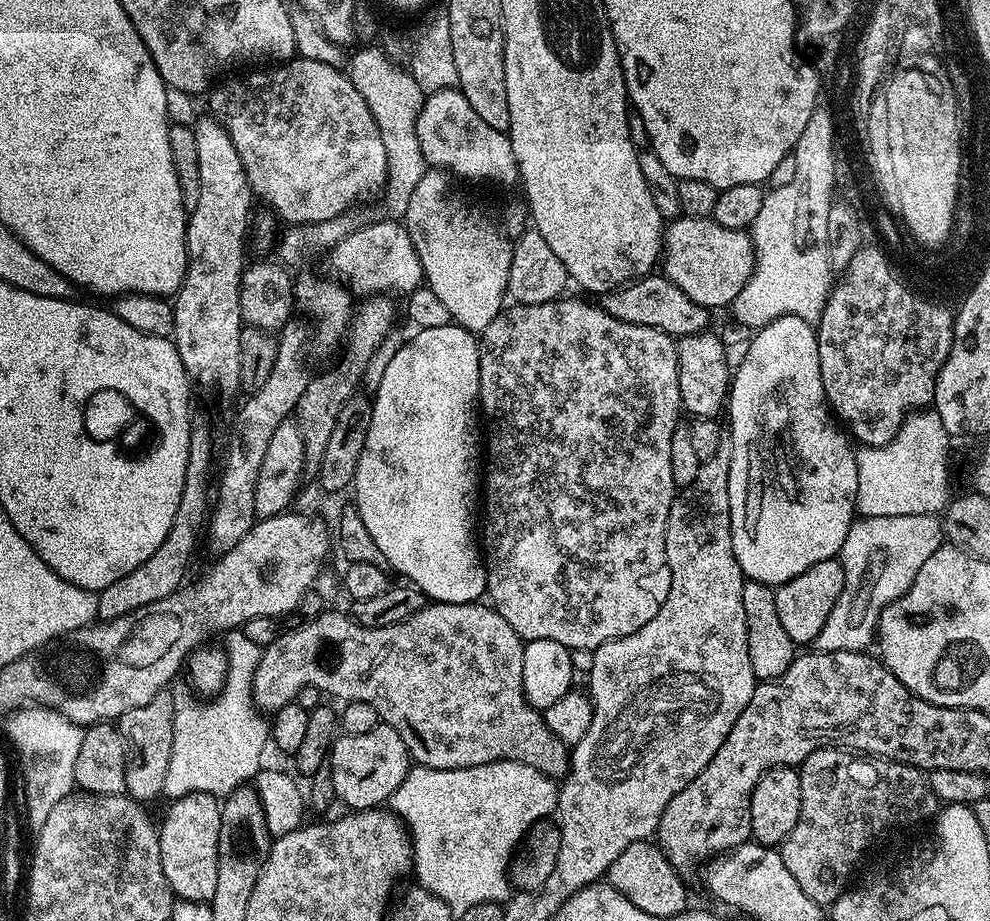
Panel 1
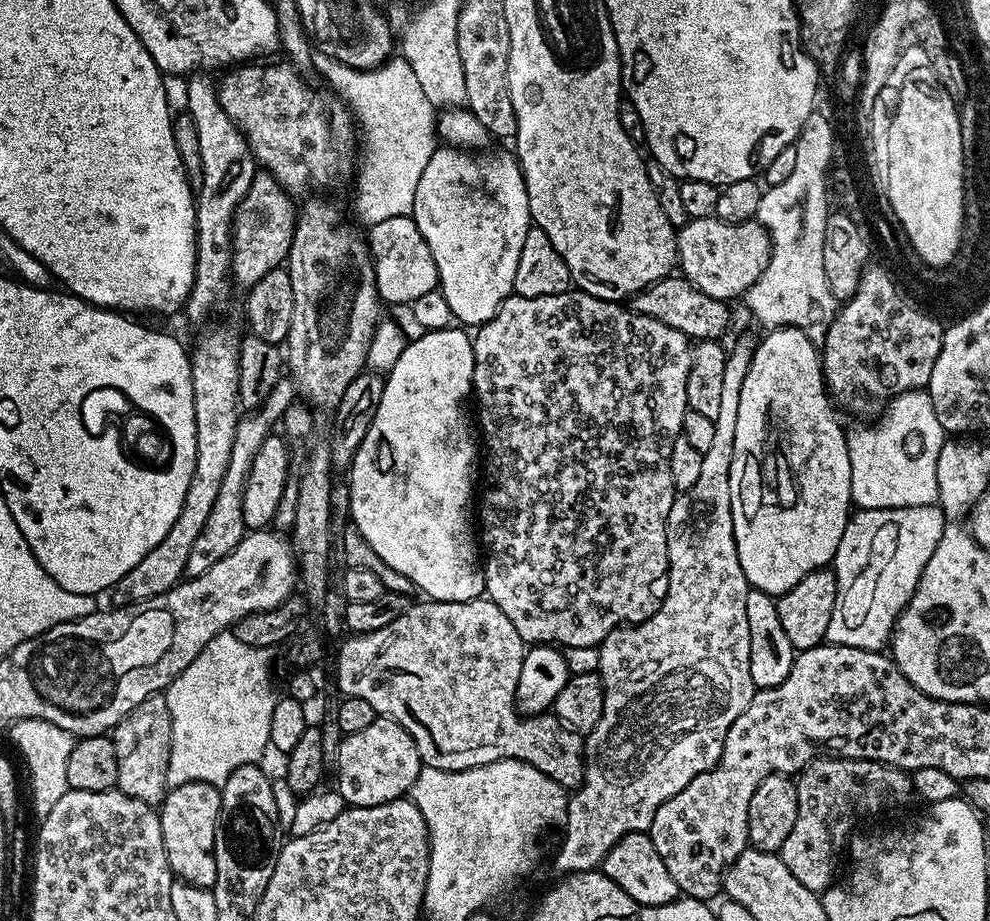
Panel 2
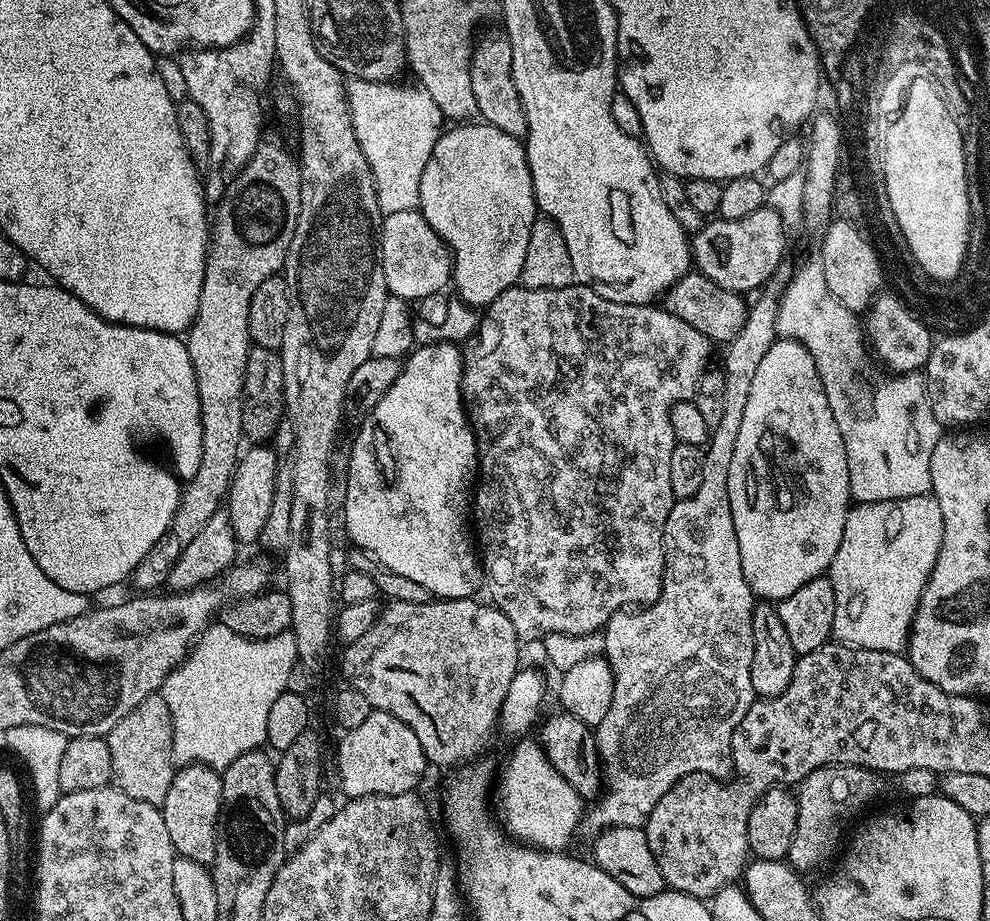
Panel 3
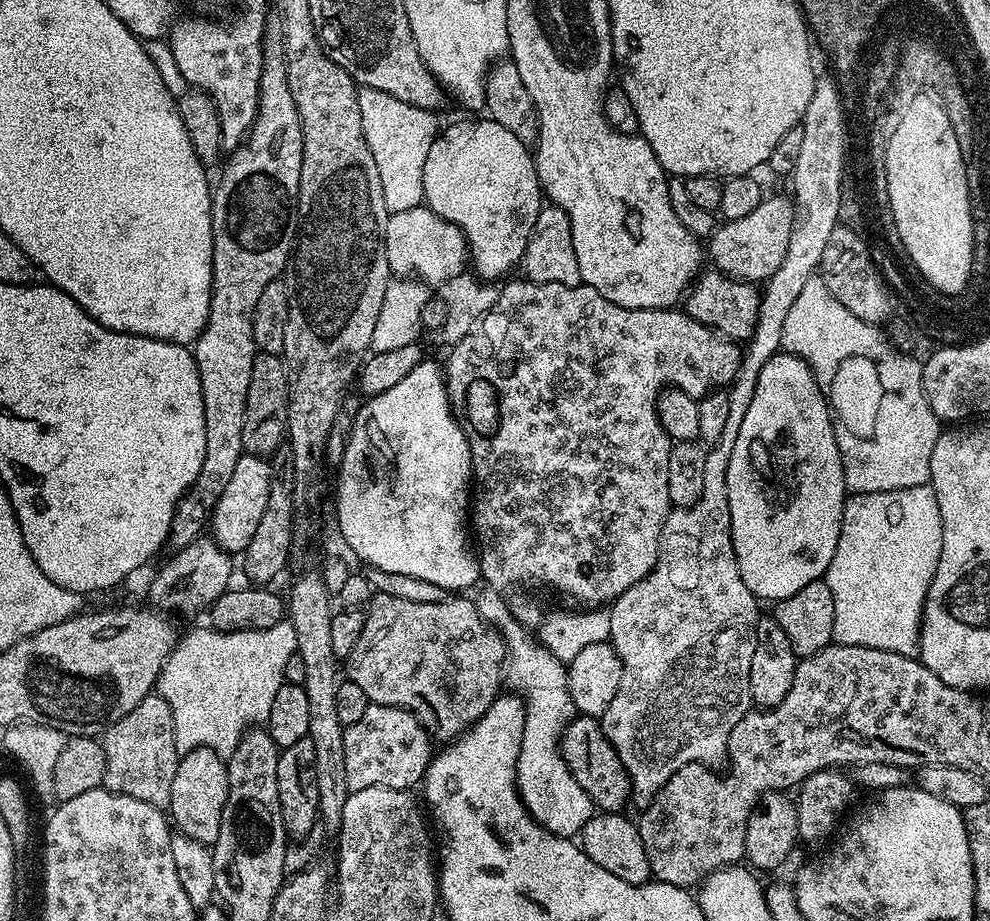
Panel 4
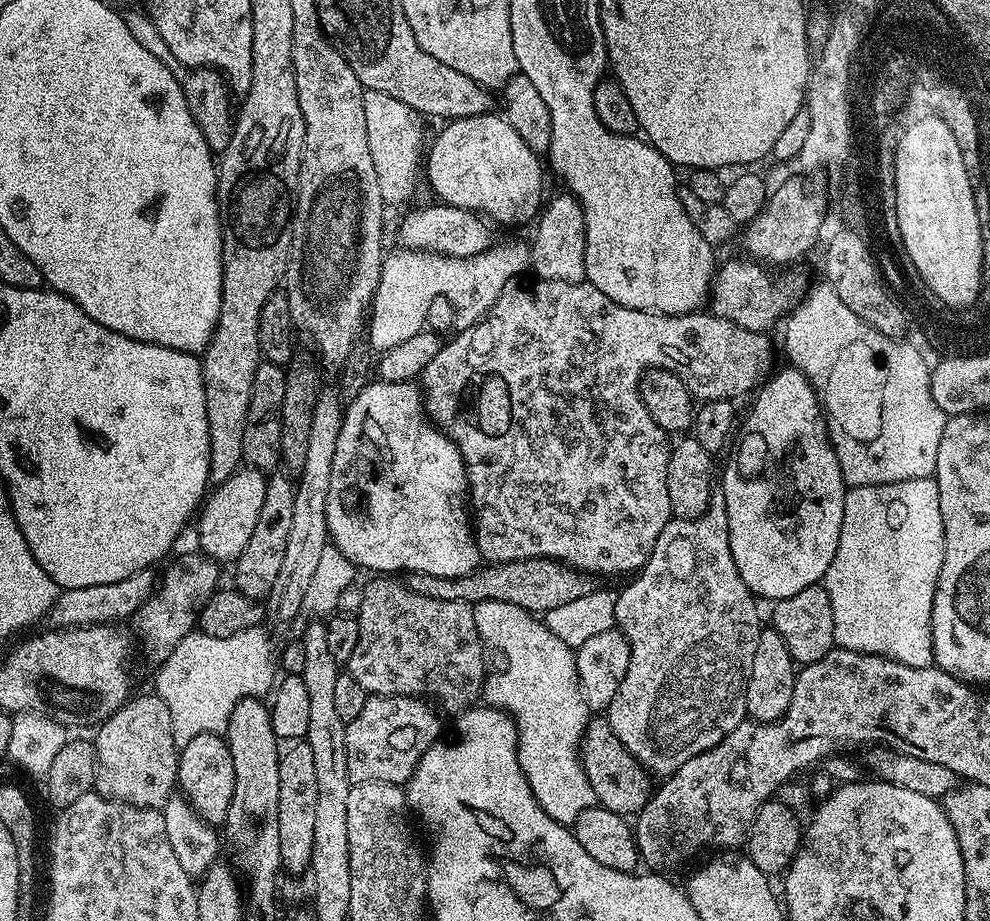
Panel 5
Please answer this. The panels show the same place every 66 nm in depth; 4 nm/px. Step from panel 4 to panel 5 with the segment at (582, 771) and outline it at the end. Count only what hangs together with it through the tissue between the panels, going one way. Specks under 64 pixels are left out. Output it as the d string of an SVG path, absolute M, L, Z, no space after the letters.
M596 714L589 719L580 740L580 765L586 770L586 778L590 778L590 786L594 786L597 805L619 816L635 817L654 791L653 777L614 734L607 715Z

